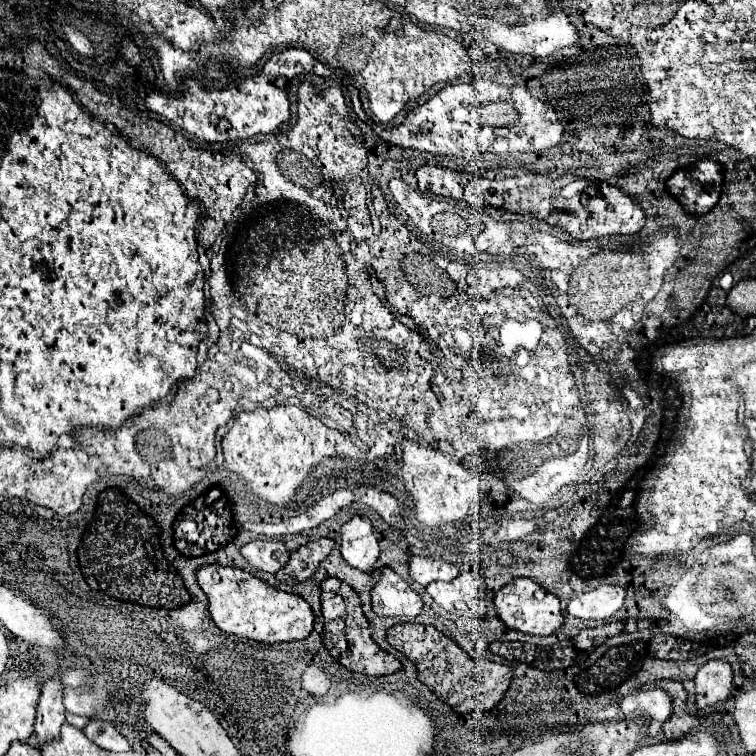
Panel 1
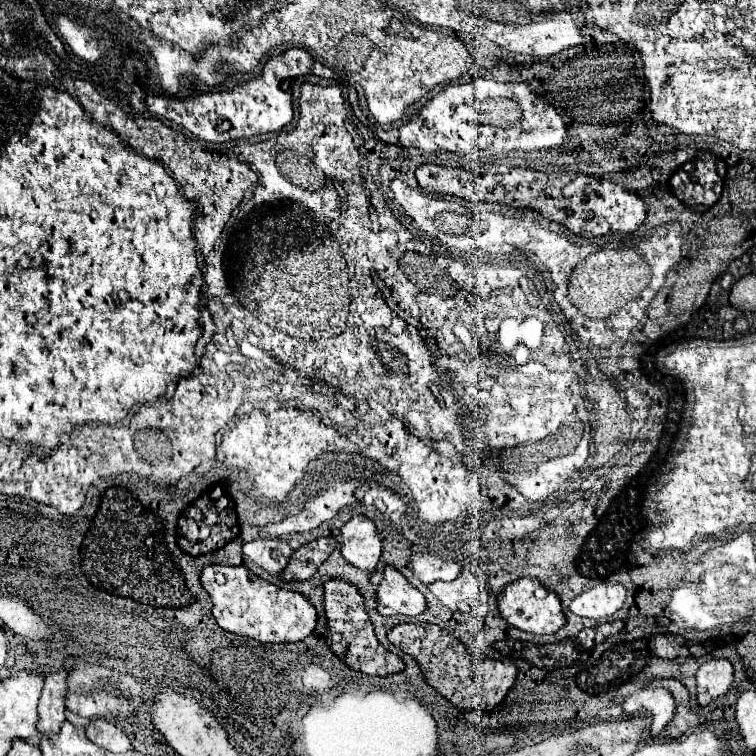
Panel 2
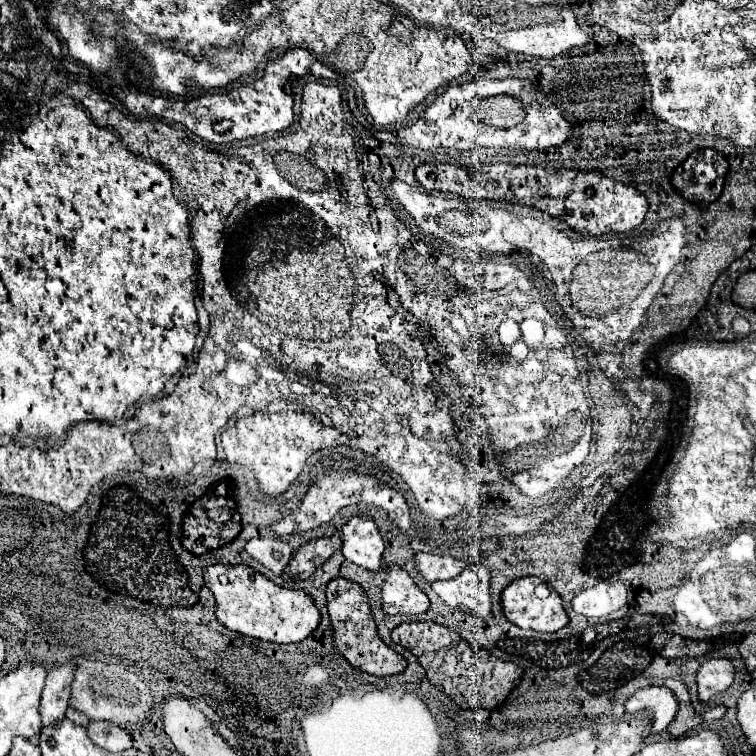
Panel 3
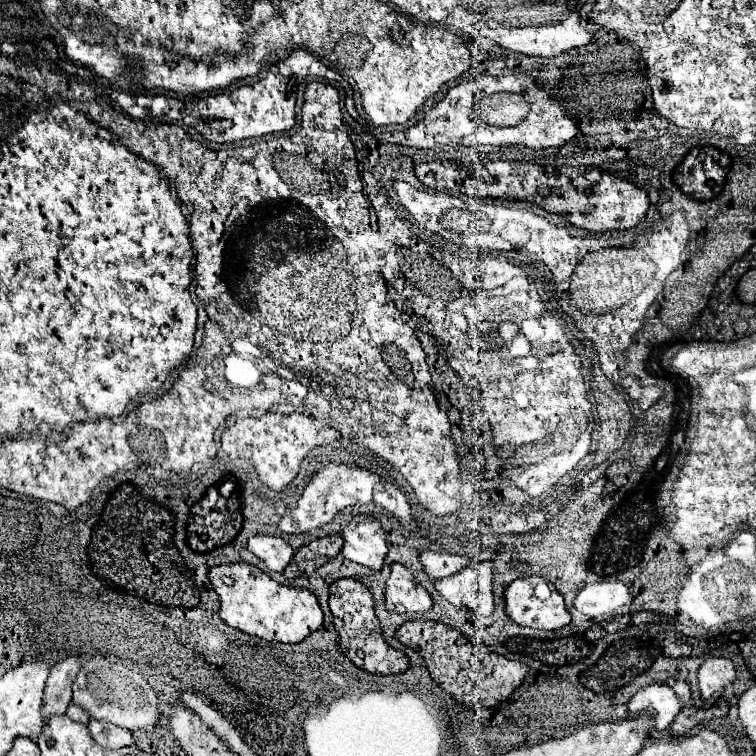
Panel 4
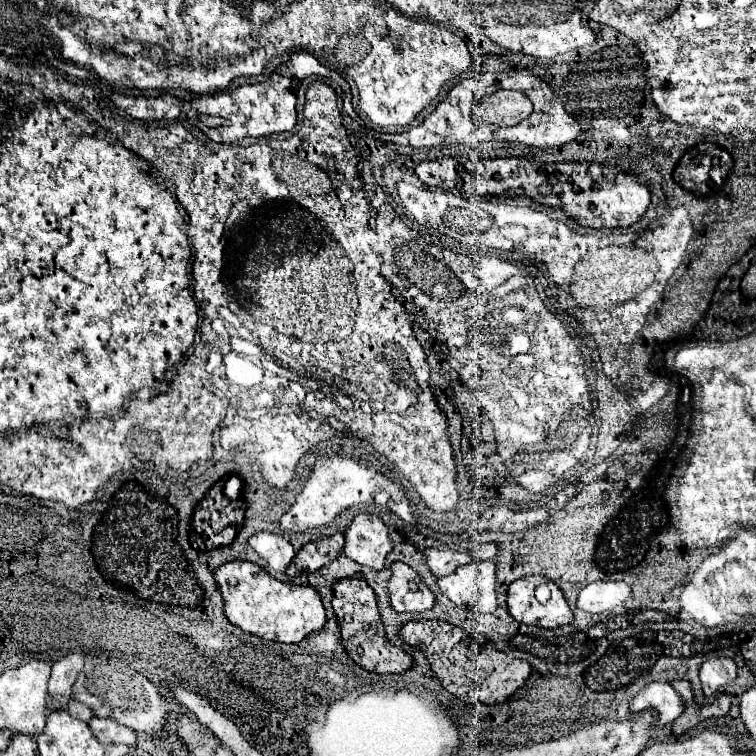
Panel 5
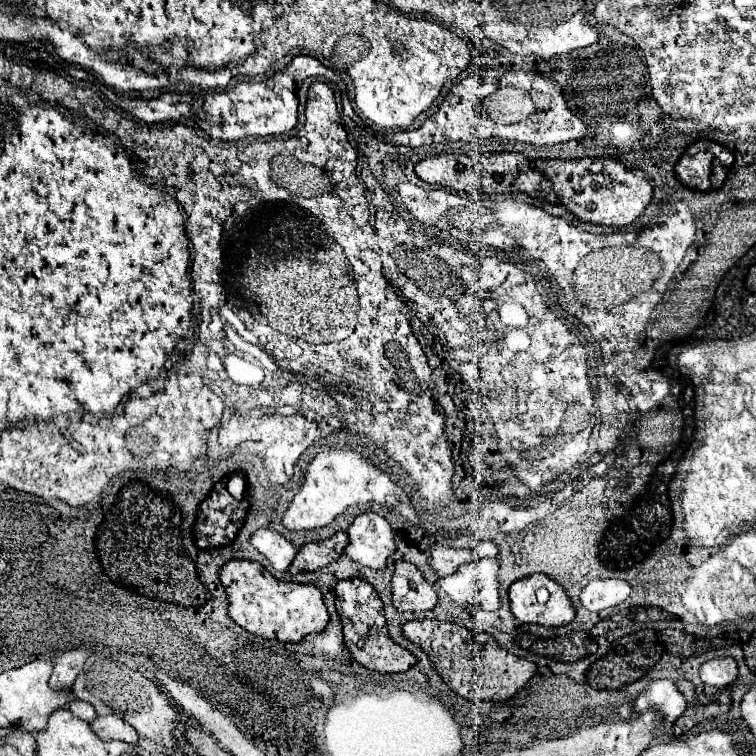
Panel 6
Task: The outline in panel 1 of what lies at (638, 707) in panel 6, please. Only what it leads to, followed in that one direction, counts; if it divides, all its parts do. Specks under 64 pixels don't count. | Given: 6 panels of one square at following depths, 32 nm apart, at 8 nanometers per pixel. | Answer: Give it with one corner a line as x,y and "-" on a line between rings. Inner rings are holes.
662,688
636,690
620,702
620,710
630,716
636,710
644,710
650,716
648,732
660,732
668,716
672,716
672,698

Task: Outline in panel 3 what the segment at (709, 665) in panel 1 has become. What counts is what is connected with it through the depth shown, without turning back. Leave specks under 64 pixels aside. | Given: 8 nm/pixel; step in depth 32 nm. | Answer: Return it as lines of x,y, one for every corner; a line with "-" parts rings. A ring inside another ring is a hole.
712,658
698,670
698,694
702,702
708,702
714,694
724,692
734,680
734,666
726,658

